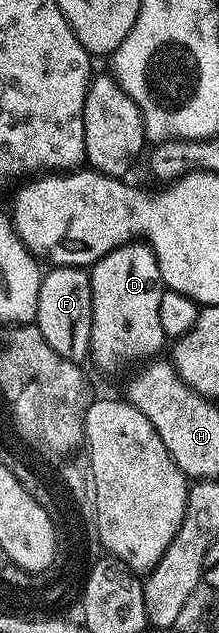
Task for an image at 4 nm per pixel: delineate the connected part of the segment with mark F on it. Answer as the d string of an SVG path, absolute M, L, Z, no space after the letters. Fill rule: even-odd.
M53 266L41 275L39 284L39 304L36 325L43 332L43 340L59 352L68 362L84 363L91 351L91 280L89 270L79 266Z

